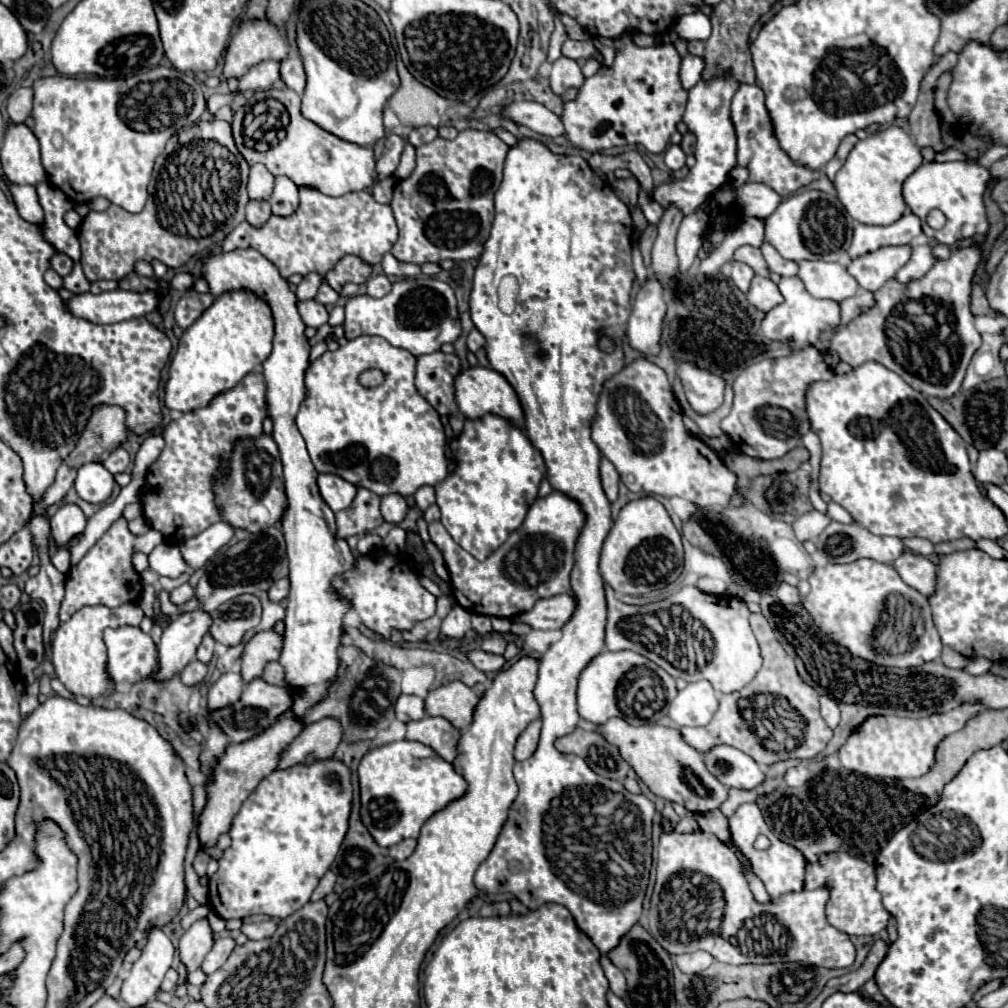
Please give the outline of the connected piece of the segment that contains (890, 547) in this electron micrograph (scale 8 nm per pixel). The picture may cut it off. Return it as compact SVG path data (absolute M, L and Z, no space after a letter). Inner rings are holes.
M831 522L815 540L819 552L833 564L845 564L859 558L871 558L883 564L893 564L905 550L903 542L893 536L875 536L859 524Z

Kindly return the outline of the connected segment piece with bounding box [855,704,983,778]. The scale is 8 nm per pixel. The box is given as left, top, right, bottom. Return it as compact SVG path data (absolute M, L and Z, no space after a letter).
M961 704L945 714L931 714L927 718L899 718L899 716L871 716L855 730L855 772L870 778L917 778L929 772L935 762L937 744L951 732L957 732L965 722L983 710L981 704Z

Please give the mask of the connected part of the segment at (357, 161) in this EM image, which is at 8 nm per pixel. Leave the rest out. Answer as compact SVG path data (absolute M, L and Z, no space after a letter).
M289 88L271 90L271 98L277 98L279 102L285 104L285 108L291 116L291 128L287 128L287 136L283 140L279 140L279 144L275 148L269 148L267 152L257 152L243 144L243 130L241 130L241 126L235 126L235 122L233 122L235 144L249 164L261 162L267 166L267 170L273 176L285 174L297 186L311 186L327 196L343 196L347 192L365 190L371 184L375 184L377 170L375 170L373 148L363 148L359 144L339 140L337 136L331 136L331 132L319 128L315 122L307 120L299 110L299 106L301 106L299 94L295 94Z

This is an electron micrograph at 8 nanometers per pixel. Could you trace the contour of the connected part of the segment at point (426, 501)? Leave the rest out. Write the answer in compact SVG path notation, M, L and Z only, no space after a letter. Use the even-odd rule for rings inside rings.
M421 486L417 492L415 492L415 502L417 502L417 508L423 512L429 504L435 502L435 490L433 486Z

